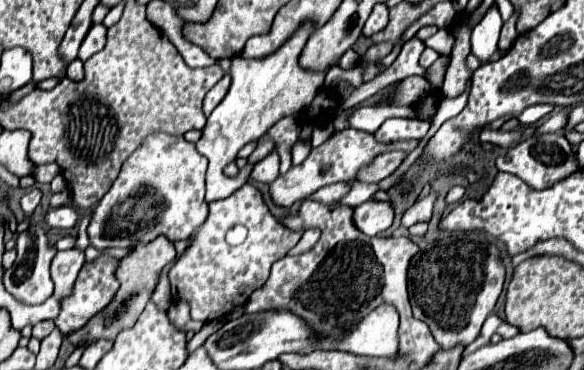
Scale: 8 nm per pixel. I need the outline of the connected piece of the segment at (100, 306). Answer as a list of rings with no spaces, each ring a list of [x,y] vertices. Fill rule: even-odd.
[[[102,254],[102,256],[98,256],[96,260],[86,262],[86,264],[82,266],[82,270],[80,270],[76,282],[74,282],[72,292],[70,292],[68,296],[60,298],[60,314],[54,318],[54,324],[56,324],[56,328],[62,332],[62,336],[68,336],[68,334],[84,328],[86,322],[88,322],[92,316],[96,316],[100,310],[104,310],[104,308],[110,304],[110,300],[114,298],[116,290],[120,288],[120,282],[118,282],[118,278],[116,278],[118,264],[120,264],[118,258],[112,258],[112,256],[108,256],[108,254]]]

